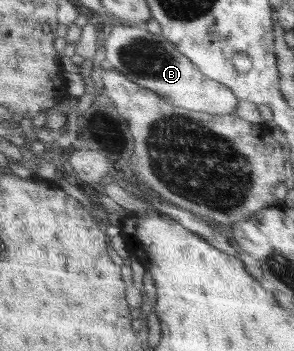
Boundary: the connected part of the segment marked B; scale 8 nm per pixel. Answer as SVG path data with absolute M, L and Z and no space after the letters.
M112 23L109 24L103 45L105 58L115 70L124 74L131 82L160 94L175 106L189 111L201 110L224 115L235 112L239 104L238 98L230 88L199 72L174 44L161 34L152 36L146 28Z

